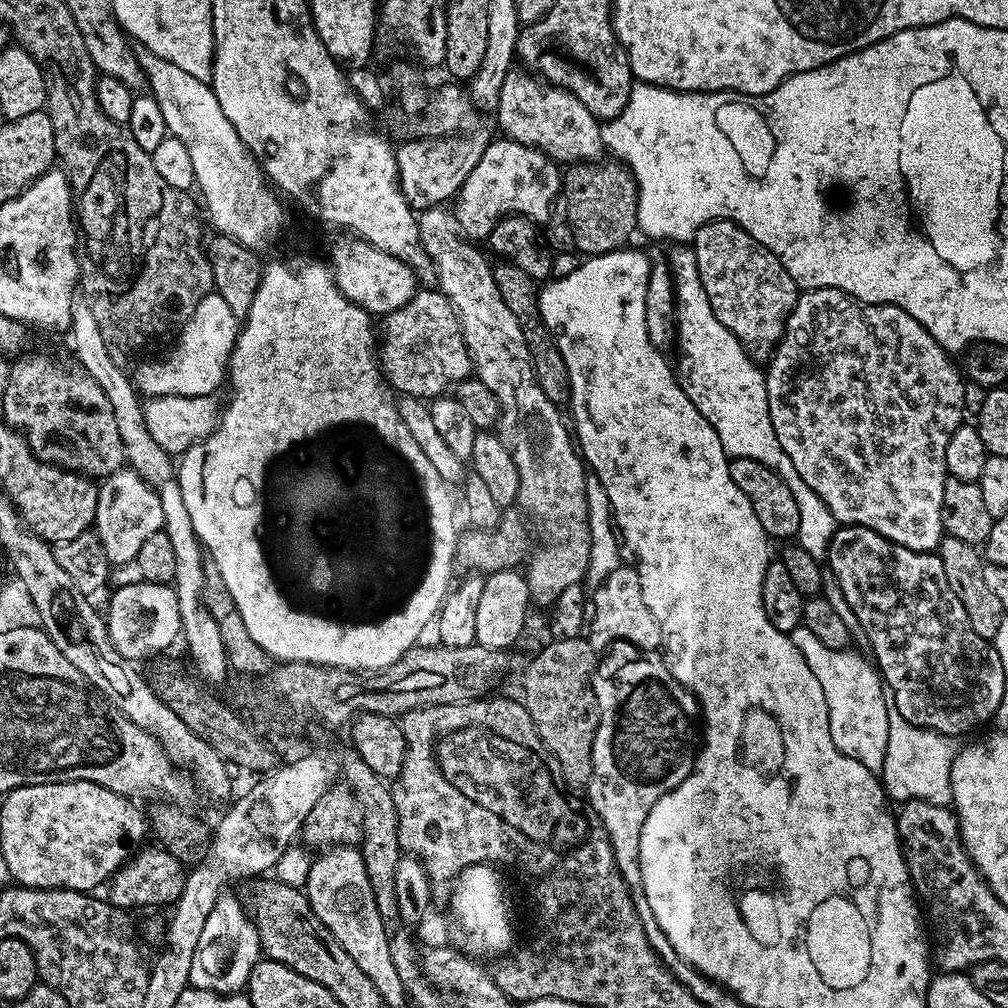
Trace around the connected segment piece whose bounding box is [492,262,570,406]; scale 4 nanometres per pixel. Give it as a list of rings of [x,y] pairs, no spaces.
[[[507,262],[493,263],[492,273],[494,282],[498,282],[498,294],[502,294],[502,302],[506,302],[506,306],[510,306],[510,314],[514,314],[514,318],[518,318],[518,326],[524,335],[524,341],[528,347],[528,358],[532,361],[532,373],[536,376],[538,386],[546,394],[546,398],[550,398],[552,404],[567,405],[570,397],[566,362],[558,350],[552,333],[540,321],[537,285],[525,272],[518,270],[518,266]]]

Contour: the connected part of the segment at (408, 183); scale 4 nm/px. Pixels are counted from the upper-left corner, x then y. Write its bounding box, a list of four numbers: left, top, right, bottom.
[395,131,490,209]

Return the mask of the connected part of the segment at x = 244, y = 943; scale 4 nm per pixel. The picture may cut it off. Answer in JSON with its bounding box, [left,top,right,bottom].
[189,894,261,996]

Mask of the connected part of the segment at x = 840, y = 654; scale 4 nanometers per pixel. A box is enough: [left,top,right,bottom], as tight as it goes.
[790,627,889,774]

